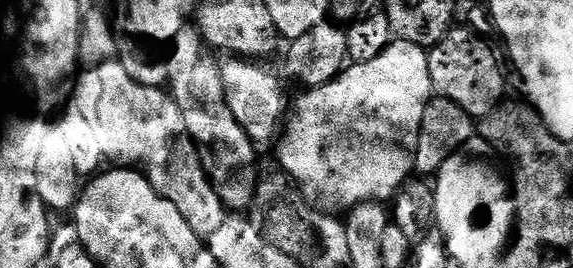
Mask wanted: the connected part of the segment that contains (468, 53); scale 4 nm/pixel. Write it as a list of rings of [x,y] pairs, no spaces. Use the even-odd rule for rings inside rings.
[[[460,26],[454,27],[435,47],[428,49],[429,73],[434,93],[459,106],[471,118],[484,118],[502,103],[505,76],[497,65],[497,56],[476,36]]]

